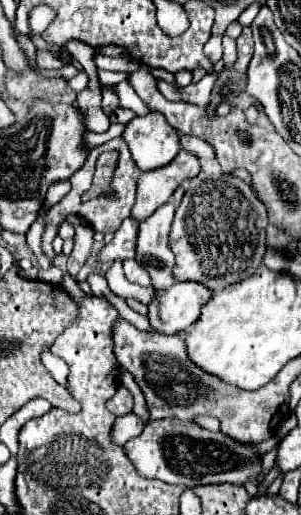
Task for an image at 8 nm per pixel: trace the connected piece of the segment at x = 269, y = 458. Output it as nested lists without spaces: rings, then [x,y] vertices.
[[[277,445],[271,451],[267,452],[263,456],[263,458],[262,458],[262,471],[256,480],[258,484],[261,484],[264,481],[266,475],[269,473],[270,469],[274,465],[274,462],[275,462],[276,456],[277,456],[277,452],[278,452],[278,448],[279,448],[279,446]]]

